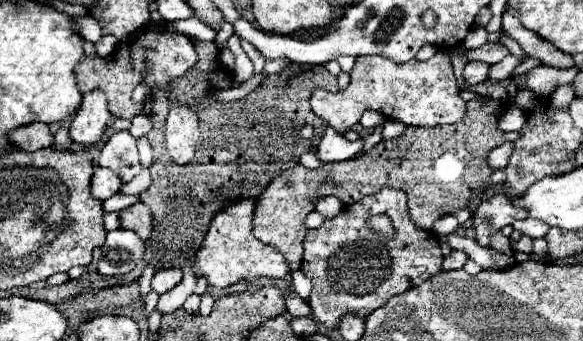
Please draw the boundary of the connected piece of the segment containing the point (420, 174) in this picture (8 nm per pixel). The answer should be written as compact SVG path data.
M476 94L468 102L468 114L464 122L418 128L408 126L406 132L392 140L378 142L372 150L344 160L344 162L324 162L320 168L306 168L296 164L276 176L256 200L254 226L252 232L258 240L278 248L290 268L300 268L302 264L302 242L304 242L304 218L314 210L316 200L324 196L336 196L342 204L358 202L368 194L376 194L382 188L400 188L408 194L410 220L422 228L432 230L432 226L446 214L456 214L466 208L472 196L490 186L494 168L488 164L488 152L504 144L504 132L498 126L502 112L508 102L490 96Z

